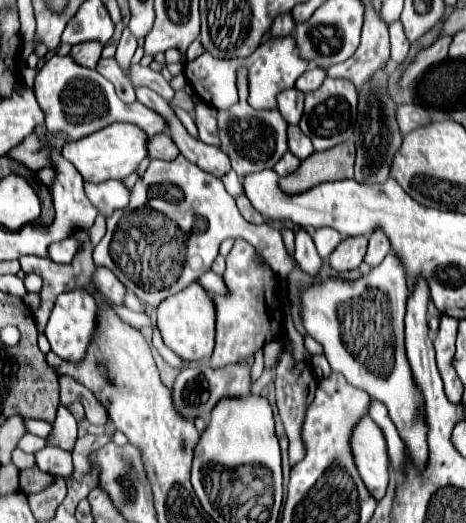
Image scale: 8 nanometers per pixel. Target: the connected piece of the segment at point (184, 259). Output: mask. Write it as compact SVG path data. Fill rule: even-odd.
M183 156L175 158L173 162L151 158L147 172L143 174L143 178L137 180L137 184L131 190L129 206L113 212L113 216L107 218L107 234L95 246L93 262L97 266L109 268L123 282L123 286L129 292L133 292L145 304L157 308L161 300L165 300L171 294L181 292L185 286L195 282L201 274L211 270L211 264L213 264L215 256L219 254L219 244L225 238L243 238L249 244L253 244L253 248L267 260L267 264L279 278L287 278L297 268L297 260L287 252L281 232L277 228L273 228L269 222L265 222L261 226L249 224L239 214L239 210L235 206L235 198L227 194L223 182L219 178L203 172L199 166L191 164ZM159 214L173 222L173 226L175 226L173 238L159 238Z

